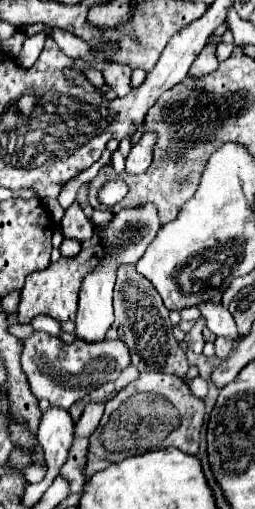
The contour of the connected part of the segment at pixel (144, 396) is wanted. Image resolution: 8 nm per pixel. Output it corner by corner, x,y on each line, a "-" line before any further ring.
144,372
106,402
102,422
90,436
84,476
88,478
112,462
120,462
148,450
176,446
186,454
196,454
202,418
204,402
192,394
190,386
182,378
158,372

